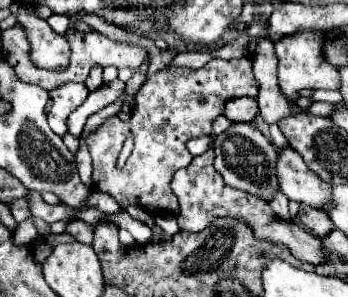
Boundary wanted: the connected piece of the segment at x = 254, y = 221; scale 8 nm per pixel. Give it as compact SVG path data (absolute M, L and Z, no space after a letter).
M212 148L200 156L194 156L190 166L175 172L172 179L172 191L178 196L178 204L180 204L180 210L176 214L180 230L202 232L216 218L234 218L238 222L246 222L258 240L268 240L272 244L284 244L290 250L290 254L302 262L310 262L314 266L322 262L322 252L320 252L322 242L318 236L306 232L296 220L284 220L276 216L270 204L262 200L260 196L254 196L246 190L238 190L238 188L224 184L220 172L216 172L214 168Z

